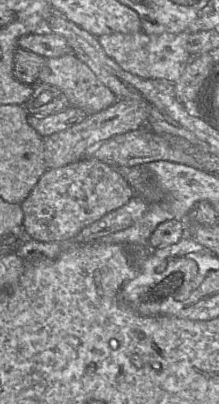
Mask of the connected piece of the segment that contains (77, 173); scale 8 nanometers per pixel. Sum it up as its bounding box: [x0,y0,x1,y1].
[21,158,133,242]

